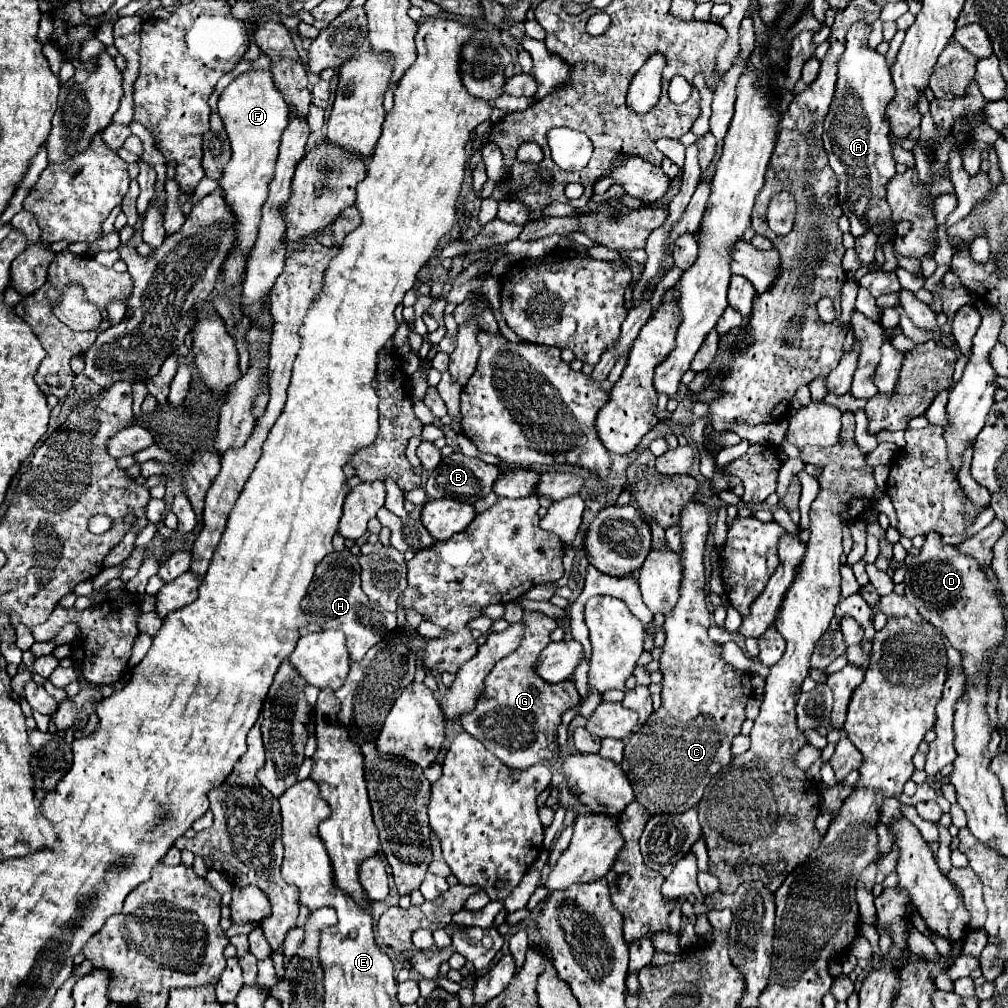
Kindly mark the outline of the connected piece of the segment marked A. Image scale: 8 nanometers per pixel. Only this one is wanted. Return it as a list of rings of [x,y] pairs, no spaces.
[[[858,21],[846,35],[846,51],[842,53],[838,61],[838,81],[836,81],[836,93],[830,105],[830,113],[824,119],[824,149],[830,157],[830,167],[834,169],[838,177],[838,199],[844,209],[844,215],[852,223],[852,235],[860,237],[866,229],[874,227],[876,223],[888,223],[890,221],[890,207],[886,203],[886,183],[896,175],[896,161],[892,159],[892,147],[888,139],[888,121],[884,119],[884,109],[890,103],[894,95],[894,85],[890,77],[890,67],[886,65],[886,57],[876,53],[868,47],[868,35],[872,31],[872,25]]]

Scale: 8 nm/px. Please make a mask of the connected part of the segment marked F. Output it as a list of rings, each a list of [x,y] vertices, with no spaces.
[[[266,69],[266,71],[248,71],[240,75],[238,79],[234,79],[224,89],[218,101],[218,113],[224,121],[224,129],[228,133],[230,147],[232,147],[232,157],[228,165],[224,167],[224,173],[218,185],[236,219],[236,227],[234,227],[236,241],[228,257],[224,259],[222,279],[226,287],[234,287],[242,283],[244,269],[246,269],[246,257],[256,243],[258,225],[262,217],[262,205],[268,197],[268,183],[272,181],[280,137],[288,125],[288,107],[284,99],[280,97],[280,91],[276,91],[272,83],[270,71]]]

